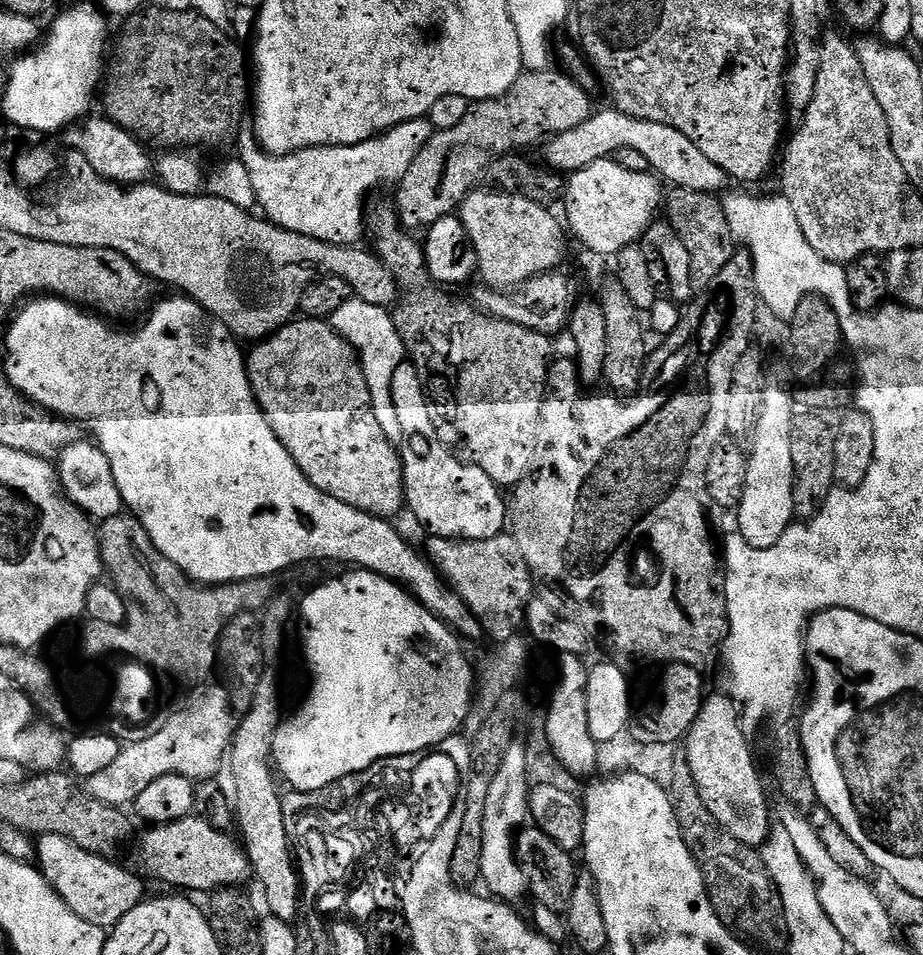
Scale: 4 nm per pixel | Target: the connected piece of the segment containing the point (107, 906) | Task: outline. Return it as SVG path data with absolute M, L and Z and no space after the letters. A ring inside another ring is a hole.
M53 832L41 835L35 841L34 856L37 861L40 859L38 867L48 885L59 894L62 902L66 902L66 906L70 906L70 910L74 910L74 914L86 918L90 926L111 930L130 914L134 905L145 899L145 881L135 871L127 872L122 865L108 860L112 858L107 855L86 850L65 836Z

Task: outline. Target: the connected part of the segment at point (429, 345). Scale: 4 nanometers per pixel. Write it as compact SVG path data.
M380 204L376 209L371 209L370 215L366 220L366 228L370 233L372 232L372 244L380 261L390 269L397 278L397 281L403 289L404 293L399 297L398 303L394 308L394 319L396 328L400 331L400 337L404 339L404 346L407 355L410 357L411 363L415 364L420 380L424 383L424 392L428 395L428 409L430 410L430 418L432 425L436 431L436 438L443 441L445 447L453 455L457 455L460 460L467 461L474 466L478 466L485 474L491 478L498 486L515 486L519 484L520 480L528 472L528 467L532 464L534 458L534 450L536 449L536 435L538 434L538 426L540 425L540 411L544 405L544 397L546 389L548 388L548 370L550 361L553 359L552 344L547 335L542 332L535 332L526 326L518 326L514 322L506 322L499 320L493 316L487 316L486 313L477 310L471 303L465 302L463 304L460 300L455 300L452 296L447 296L443 287L437 286L435 283L430 282L428 275L428 263L424 260L424 245L419 239L415 240L413 233L405 229L404 225L400 222L400 217L393 205Z

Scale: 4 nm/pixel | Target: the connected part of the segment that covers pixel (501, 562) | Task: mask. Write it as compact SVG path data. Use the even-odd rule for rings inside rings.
M501 534L485 540L451 540L445 536L432 536L429 541L428 548L426 547L428 559L432 561L445 584L474 613L476 619L486 625L487 631L489 628L494 635L504 636L507 632L514 631L519 624L521 627L530 604L528 599L532 596L534 579L522 550L518 550L518 542L511 534Z

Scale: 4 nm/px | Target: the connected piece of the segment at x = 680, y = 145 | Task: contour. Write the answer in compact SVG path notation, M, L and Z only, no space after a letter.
M612 106L605 112L593 111L592 116L582 122L582 126L574 126L574 130L551 137L543 148L543 159L548 167L561 174L571 174L599 160L615 157L618 150L639 150L646 154L651 171L661 181L669 180L669 185L720 194L730 184L730 177L717 164L710 162L710 158L706 158L706 154L702 154L702 150L698 150L698 146L694 146L686 134L682 134L682 130L674 130L674 126L666 126L662 122L634 118Z

